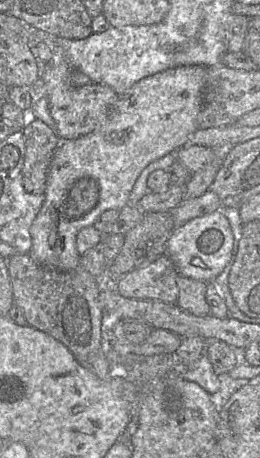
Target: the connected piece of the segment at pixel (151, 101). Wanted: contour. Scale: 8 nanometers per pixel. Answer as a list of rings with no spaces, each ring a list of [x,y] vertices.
[[[202,65],[178,66],[153,74],[151,76],[147,76],[134,84],[126,94],[120,96],[109,117],[100,127],[98,127],[93,132],[79,138],[61,141],[52,156],[52,160],[48,169],[45,201],[31,226],[32,248],[30,255],[35,260],[35,262],[40,265],[52,267],[62,271],[70,271],[80,266],[81,255],[77,251],[76,246],[76,236],[78,232],[85,227],[92,226],[103,212],[110,209],[121,210],[123,207],[125,207],[129,203],[129,196],[141,172],[151,162],[160,159],[167,154],[175,153],[177,150],[187,145],[189,137],[197,129],[197,115],[201,108],[202,93],[206,84],[206,80],[206,67]]]

